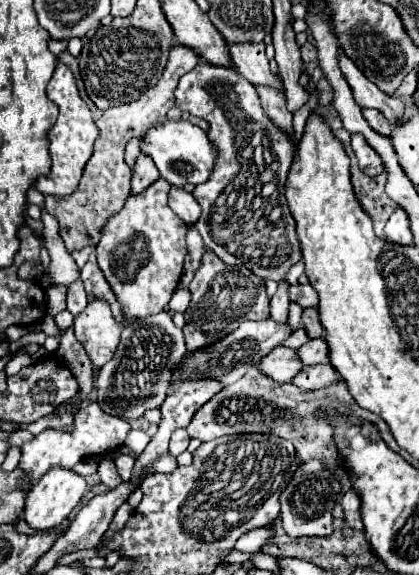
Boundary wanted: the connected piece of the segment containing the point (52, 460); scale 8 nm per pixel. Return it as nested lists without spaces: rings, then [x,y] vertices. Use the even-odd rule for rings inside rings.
[[[89,403],[79,413],[75,413],[71,431],[47,429],[47,431],[39,433],[31,443],[21,445],[23,457],[21,457],[19,465],[29,475],[29,481],[25,481],[25,489],[29,489],[35,483],[35,479],[41,479],[41,475],[45,475],[45,471],[49,471],[49,467],[53,467],[53,465],[71,469],[79,461],[85,461],[91,457],[101,457],[105,453],[115,453],[119,447],[123,447],[129,431],[131,431],[131,425],[125,419],[113,417],[109,413],[105,415],[105,411],[101,409],[99,403]]]

